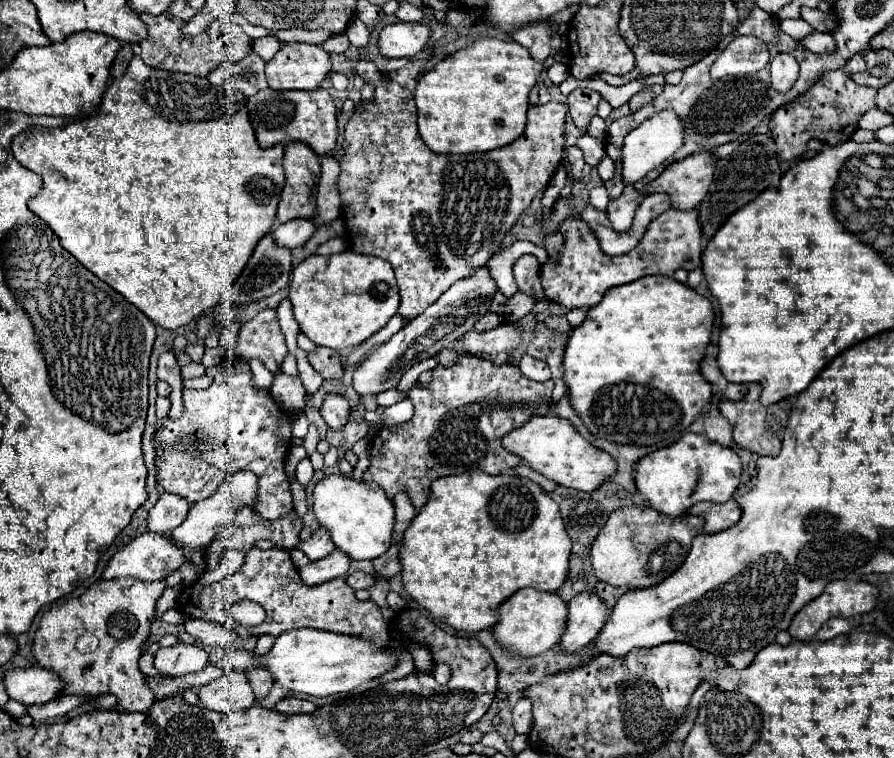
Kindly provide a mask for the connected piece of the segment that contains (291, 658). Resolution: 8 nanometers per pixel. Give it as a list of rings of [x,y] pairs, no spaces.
[[[294,629],[294,631],[286,631],[282,633],[274,647],[270,649],[270,653],[266,655],[248,655],[248,651],[228,651],[222,655],[222,659],[218,659],[216,663],[220,669],[224,671],[250,671],[258,665],[266,665],[266,669],[274,675],[274,681],[290,691],[302,691],[314,697],[328,697],[328,695],[336,695],[336,693],[348,693],[354,687],[372,681],[388,671],[392,671],[398,665],[398,657],[394,653],[390,653],[388,649],[376,649],[374,643],[364,641],[364,637],[344,637],[340,633],[328,633],[328,631],[318,631],[318,629]]]

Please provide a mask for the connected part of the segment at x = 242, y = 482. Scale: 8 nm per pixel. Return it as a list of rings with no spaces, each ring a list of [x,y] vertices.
[[[248,469],[226,477],[224,483],[220,485],[220,489],[216,493],[212,493],[212,497],[206,497],[204,501],[190,507],[184,523],[180,523],[180,527],[176,527],[172,531],[172,539],[176,543],[188,547],[190,551],[208,547],[210,541],[234,521],[240,507],[254,507],[254,503],[256,503],[256,485],[258,485],[258,477]]]

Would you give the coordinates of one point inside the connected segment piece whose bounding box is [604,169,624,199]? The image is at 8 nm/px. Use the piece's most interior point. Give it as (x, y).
(615, 185)

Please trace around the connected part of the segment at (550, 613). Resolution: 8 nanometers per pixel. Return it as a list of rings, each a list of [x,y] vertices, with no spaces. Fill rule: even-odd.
[[[532,587],[516,591],[498,609],[500,621],[494,625],[494,637],[504,649],[516,651],[520,655],[540,655],[560,643],[564,635],[564,621],[568,621],[568,605],[558,597],[558,593],[538,591]]]

